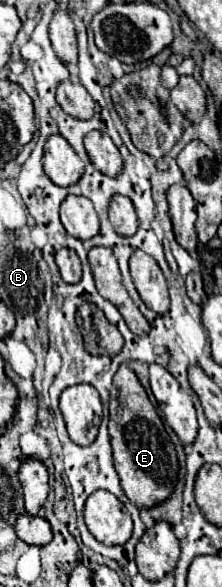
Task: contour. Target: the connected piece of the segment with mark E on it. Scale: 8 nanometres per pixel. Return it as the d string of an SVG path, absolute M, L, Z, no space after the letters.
M121 363L113 377L113 385L109 389L109 411L109 437L113 447L113 461L125 495L141 507L151 507L167 499L175 487L179 471L175 447L143 385L139 383L137 375L127 367L127 363Z

